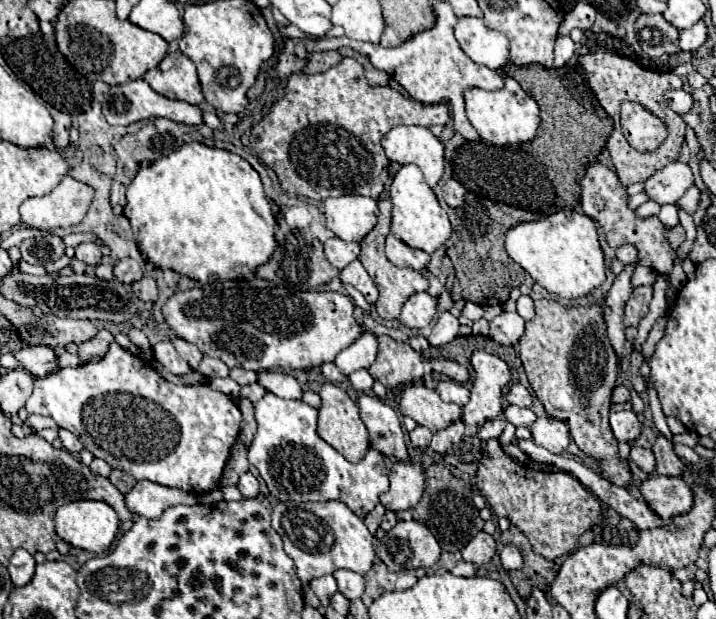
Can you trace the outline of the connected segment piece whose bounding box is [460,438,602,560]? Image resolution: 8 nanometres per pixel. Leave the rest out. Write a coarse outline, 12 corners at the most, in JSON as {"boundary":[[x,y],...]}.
{"boundary":[[496,438],[462,452],[492,514],[546,560],[600,524],[572,474],[532,470]]}

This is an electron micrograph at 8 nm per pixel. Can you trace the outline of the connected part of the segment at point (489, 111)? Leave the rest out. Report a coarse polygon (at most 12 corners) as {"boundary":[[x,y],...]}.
{"boundary":[[512,78],[466,88],[468,118],[496,146],[528,142],[538,104]]}

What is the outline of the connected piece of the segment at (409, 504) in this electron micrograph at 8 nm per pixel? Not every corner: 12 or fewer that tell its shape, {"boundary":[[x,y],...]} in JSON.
{"boundary":[[396,462],[390,490],[380,502],[392,512],[410,510],[424,492],[424,466]]}

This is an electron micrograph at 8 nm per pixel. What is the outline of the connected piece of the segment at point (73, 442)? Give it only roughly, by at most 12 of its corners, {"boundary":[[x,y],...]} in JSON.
{"boundary":[[60,430],[60,440],[70,454],[84,448],[78,436]]}

